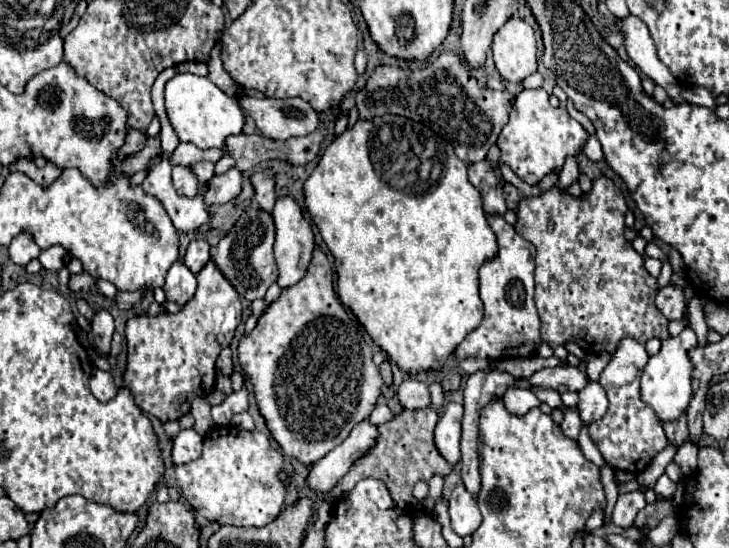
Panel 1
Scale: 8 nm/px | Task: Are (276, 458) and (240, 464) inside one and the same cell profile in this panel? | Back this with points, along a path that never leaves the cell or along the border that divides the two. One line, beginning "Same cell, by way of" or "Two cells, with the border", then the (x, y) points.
Same cell, by way of (259, 466)

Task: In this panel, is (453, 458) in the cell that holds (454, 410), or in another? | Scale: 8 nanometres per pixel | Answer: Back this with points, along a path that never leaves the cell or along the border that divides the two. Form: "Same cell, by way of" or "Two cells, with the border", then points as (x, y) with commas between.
Same cell, by way of (454, 434)

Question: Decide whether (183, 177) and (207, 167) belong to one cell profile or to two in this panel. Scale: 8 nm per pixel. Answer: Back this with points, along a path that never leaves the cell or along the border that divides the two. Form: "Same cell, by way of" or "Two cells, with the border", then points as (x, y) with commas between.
Two cells, with the border (189, 166), (189, 168), (192, 170), (192, 173), (196, 175), (197, 180), (199, 181), (199, 186)

